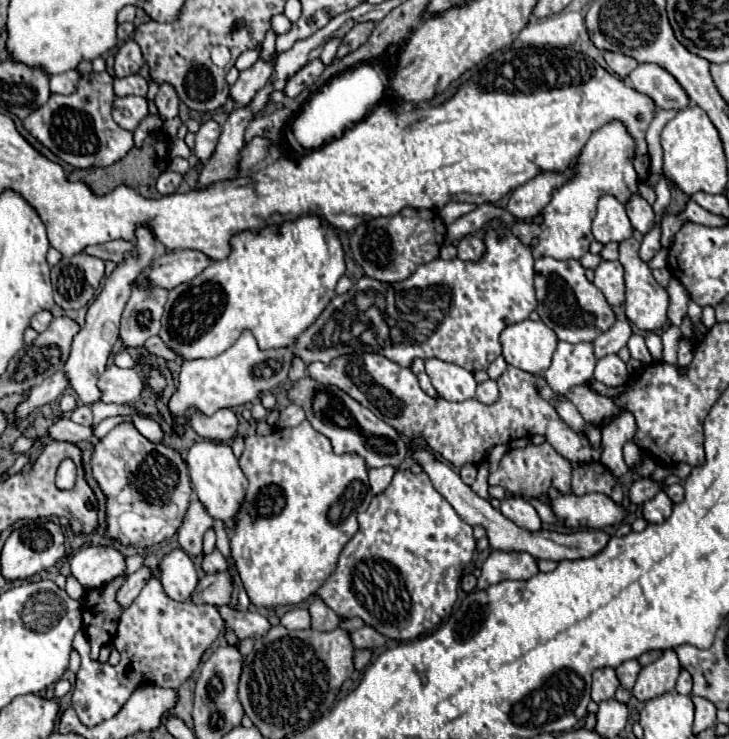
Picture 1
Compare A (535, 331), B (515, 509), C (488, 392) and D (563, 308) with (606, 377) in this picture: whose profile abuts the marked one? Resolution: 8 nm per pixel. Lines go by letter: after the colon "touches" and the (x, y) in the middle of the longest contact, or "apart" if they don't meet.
A: apart
B: apart
C: apart
D: apart

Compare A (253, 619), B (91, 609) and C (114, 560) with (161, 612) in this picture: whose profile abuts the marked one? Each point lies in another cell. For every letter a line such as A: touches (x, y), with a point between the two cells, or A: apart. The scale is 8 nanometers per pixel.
A: touches (222, 618)
B: touches (90, 646)
C: apart

